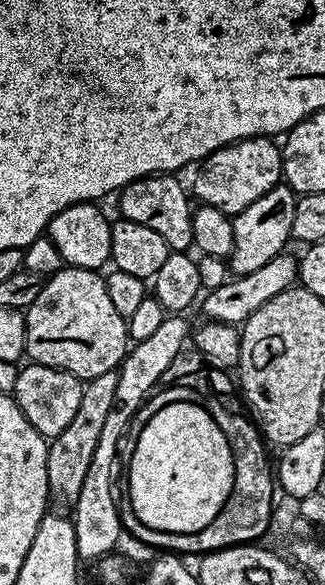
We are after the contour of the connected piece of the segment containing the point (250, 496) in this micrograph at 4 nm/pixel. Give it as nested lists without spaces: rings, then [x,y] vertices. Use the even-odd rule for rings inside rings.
[[[226,369],[216,371],[214,395],[218,399],[208,403],[208,410],[216,425],[220,425],[220,433],[224,433],[232,449],[234,484],[228,501],[204,529],[196,533],[172,533],[168,536],[169,542],[174,543],[173,554],[179,557],[201,557],[207,551],[223,551],[225,547],[240,547],[261,540],[258,538],[269,532],[270,514],[273,513],[276,500],[276,471],[272,466],[272,455],[270,459],[269,453],[266,452],[268,444],[257,422],[248,414],[239,392],[235,390],[236,383],[231,372]],[[233,387],[235,392],[230,391]]]

